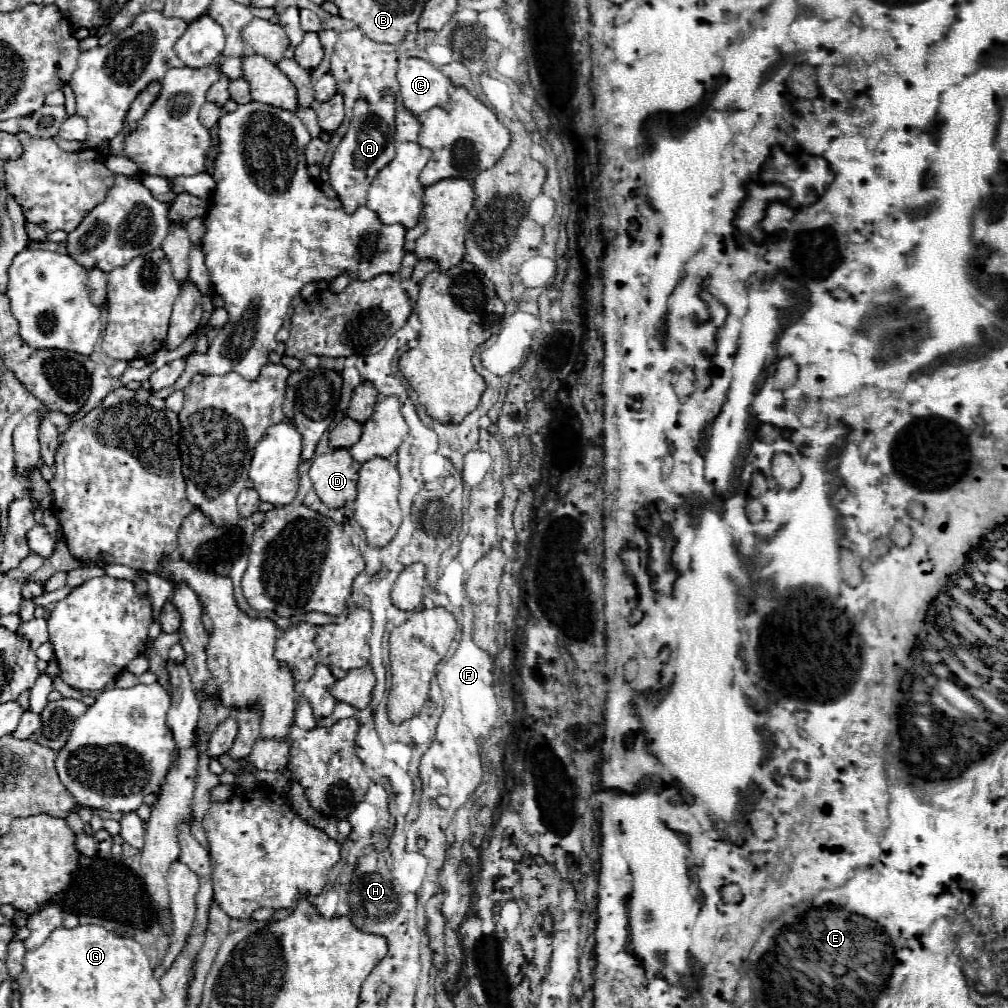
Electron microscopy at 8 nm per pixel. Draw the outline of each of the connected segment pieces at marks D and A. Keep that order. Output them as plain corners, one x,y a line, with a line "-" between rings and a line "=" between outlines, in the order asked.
334,449
326,455
314,457
310,479
314,491
326,507
338,509
352,503
358,495
358,463
348,449
=
392,93
380,97
378,105
370,105
368,101
362,99
354,103
350,129
336,147
332,161
328,165
330,185
338,193
338,199
342,201
346,213
354,213
356,207
366,203
366,193
372,179
384,165
388,165
394,159
394,131
396,131
394,119
398,117
398,109
405,108
403,105
396,105
396,97

